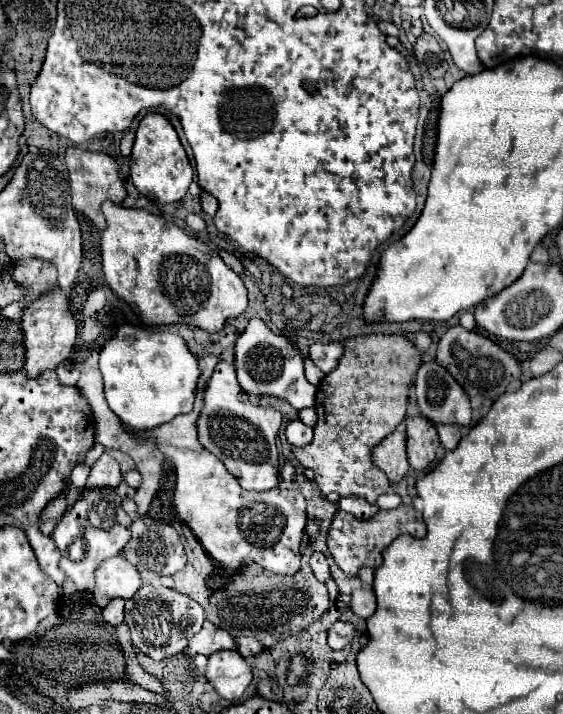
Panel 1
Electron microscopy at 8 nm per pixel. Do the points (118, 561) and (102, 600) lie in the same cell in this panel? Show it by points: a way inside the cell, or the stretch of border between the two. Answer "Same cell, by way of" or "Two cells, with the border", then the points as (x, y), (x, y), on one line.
Same cell, by way of (101, 599)

